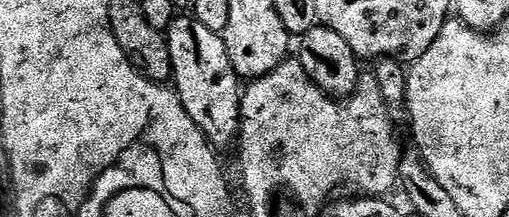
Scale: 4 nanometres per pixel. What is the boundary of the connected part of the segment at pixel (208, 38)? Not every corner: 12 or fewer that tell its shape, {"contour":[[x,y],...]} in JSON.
{"contour":[[191,16],[166,37],[182,108],[213,147],[240,131],[242,80]]}

